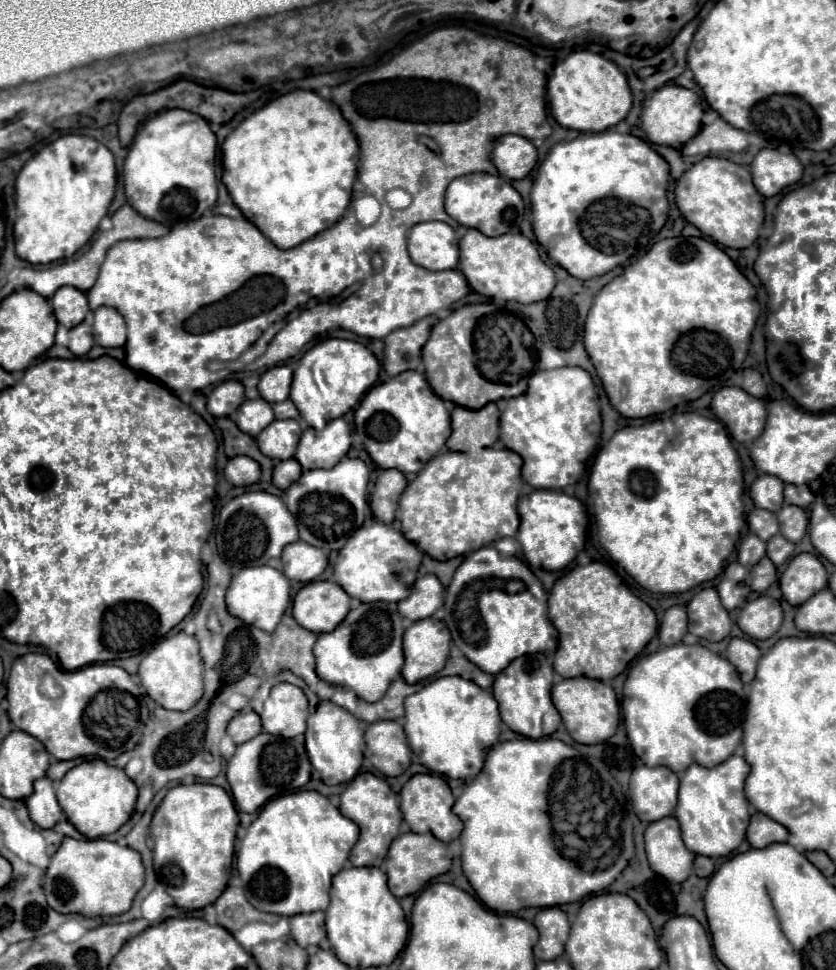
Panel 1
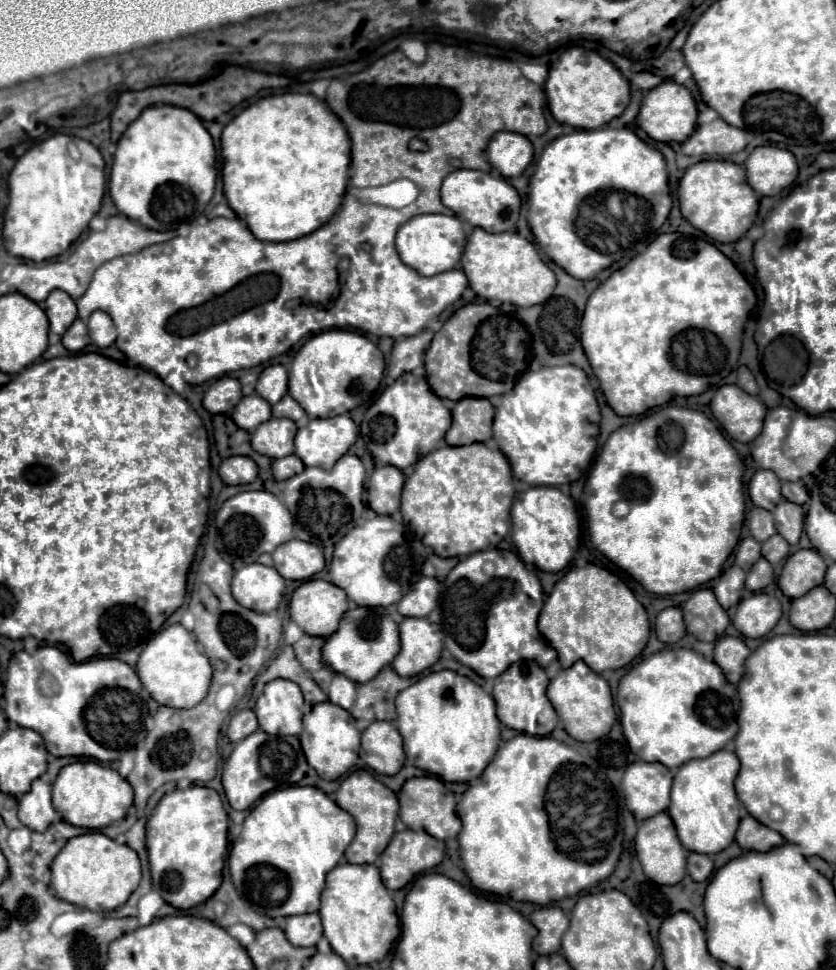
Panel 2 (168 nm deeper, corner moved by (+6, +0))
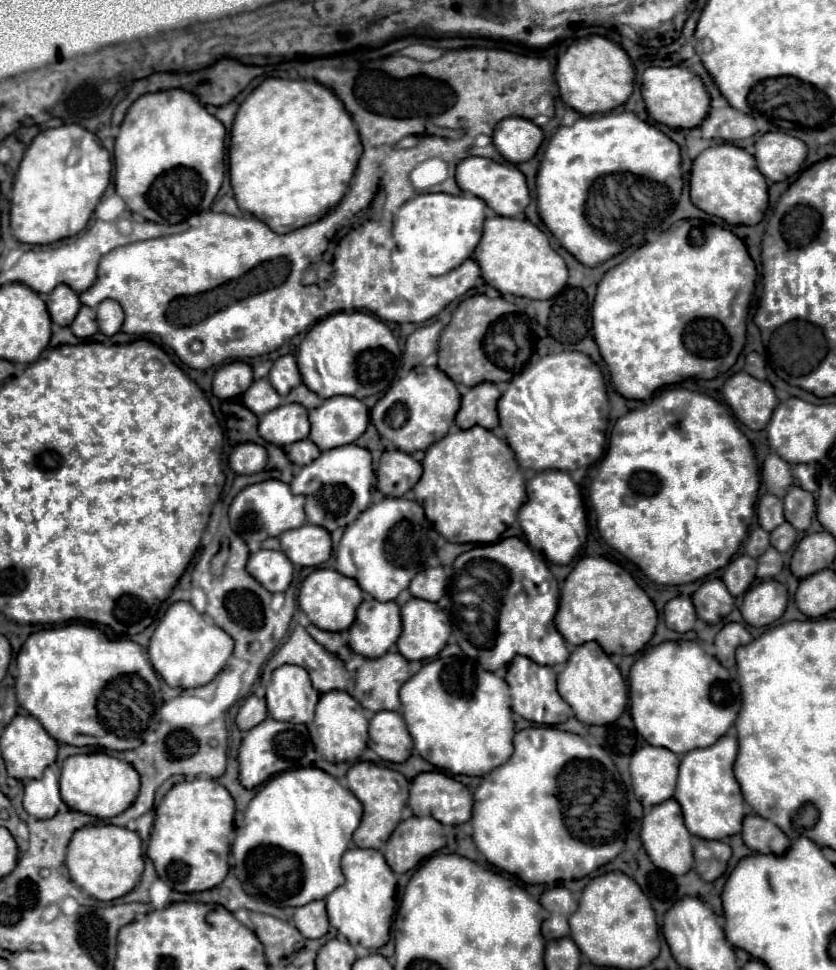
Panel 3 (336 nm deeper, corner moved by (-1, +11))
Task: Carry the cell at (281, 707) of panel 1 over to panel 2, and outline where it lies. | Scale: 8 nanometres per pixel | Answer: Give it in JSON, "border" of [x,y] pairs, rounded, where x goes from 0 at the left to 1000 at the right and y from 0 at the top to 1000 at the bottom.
{"border":[[[327,701],[317,705],[317,713],[307,720],[305,726],[310,751],[331,759],[360,757],[360,730],[360,709],[355,709],[355,705],[348,701]]]}

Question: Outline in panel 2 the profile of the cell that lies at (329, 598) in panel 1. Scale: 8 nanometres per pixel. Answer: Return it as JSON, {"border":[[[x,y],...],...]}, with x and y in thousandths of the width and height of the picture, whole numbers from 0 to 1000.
{"border":[[[389,598],[362,600],[346,621],[348,639],[355,641],[365,654],[382,658],[394,658],[406,647],[406,639],[415,627],[415,612]]]}

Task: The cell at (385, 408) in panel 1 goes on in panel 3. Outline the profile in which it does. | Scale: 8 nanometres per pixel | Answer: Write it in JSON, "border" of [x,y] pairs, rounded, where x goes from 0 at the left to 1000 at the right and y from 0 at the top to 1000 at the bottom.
{"border":[[[498,378],[462,403],[462,407],[445,420],[443,432],[455,451],[464,453],[483,467],[495,467],[500,463],[512,463],[536,446],[548,420],[550,405],[538,389],[524,378]]]}

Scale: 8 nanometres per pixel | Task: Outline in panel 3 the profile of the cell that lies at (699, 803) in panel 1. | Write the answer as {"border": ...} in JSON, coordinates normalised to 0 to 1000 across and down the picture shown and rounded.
{"border":[[[866,758],[849,770],[830,772],[818,778],[811,797],[806,824],[813,828],[823,857],[840,865],[871,865],[885,859],[890,844],[890,822],[878,801],[878,785],[883,780],[880,760]]]}

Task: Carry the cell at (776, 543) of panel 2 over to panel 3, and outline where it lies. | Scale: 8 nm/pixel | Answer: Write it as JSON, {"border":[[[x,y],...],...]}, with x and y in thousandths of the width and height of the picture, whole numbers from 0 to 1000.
{"border":[[[935,539],[933,543],[928,543],[928,545],[921,549],[921,560],[923,560],[923,564],[928,564],[933,570],[938,570],[938,568],[947,566],[947,562],[952,560],[952,554],[955,554],[952,545],[950,545],[947,541],[943,541],[943,539]]]}

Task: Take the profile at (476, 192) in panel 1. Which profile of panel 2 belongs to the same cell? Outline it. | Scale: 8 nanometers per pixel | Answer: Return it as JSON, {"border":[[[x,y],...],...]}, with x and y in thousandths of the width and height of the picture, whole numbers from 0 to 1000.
{"border":[[[544,175],[530,186],[528,206],[563,233],[573,233],[583,239],[616,239],[623,204],[604,184],[594,184],[575,175]]]}

